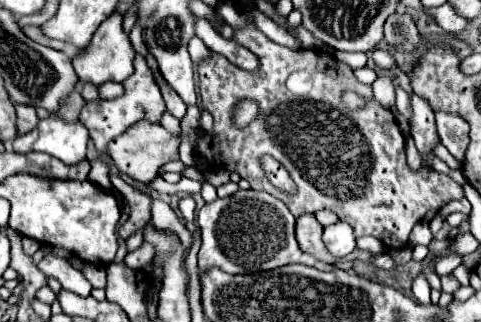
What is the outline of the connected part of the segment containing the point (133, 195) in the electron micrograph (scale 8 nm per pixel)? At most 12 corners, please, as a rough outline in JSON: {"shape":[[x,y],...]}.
{"shape":[[120,176],[112,186],[130,206],[128,220],[118,228],[120,238],[136,234],[150,216],[150,196]]}

